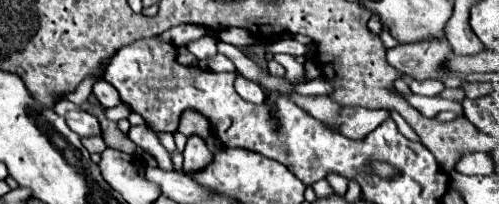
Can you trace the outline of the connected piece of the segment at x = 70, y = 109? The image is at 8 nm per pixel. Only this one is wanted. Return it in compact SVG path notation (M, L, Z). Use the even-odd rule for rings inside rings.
M59 100L53 110L55 110L55 114L63 116L67 120L67 126L73 132L77 132L79 136L101 136L99 118L85 112L81 106L77 106L69 100Z

